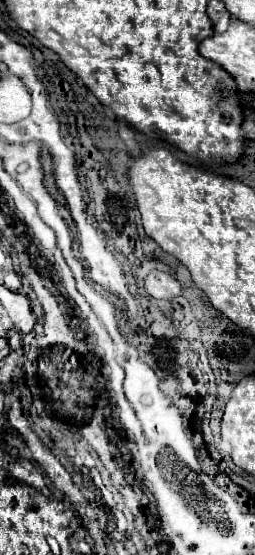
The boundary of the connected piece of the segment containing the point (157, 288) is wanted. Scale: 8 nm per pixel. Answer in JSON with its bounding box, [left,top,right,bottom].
[145,270,181,300]

